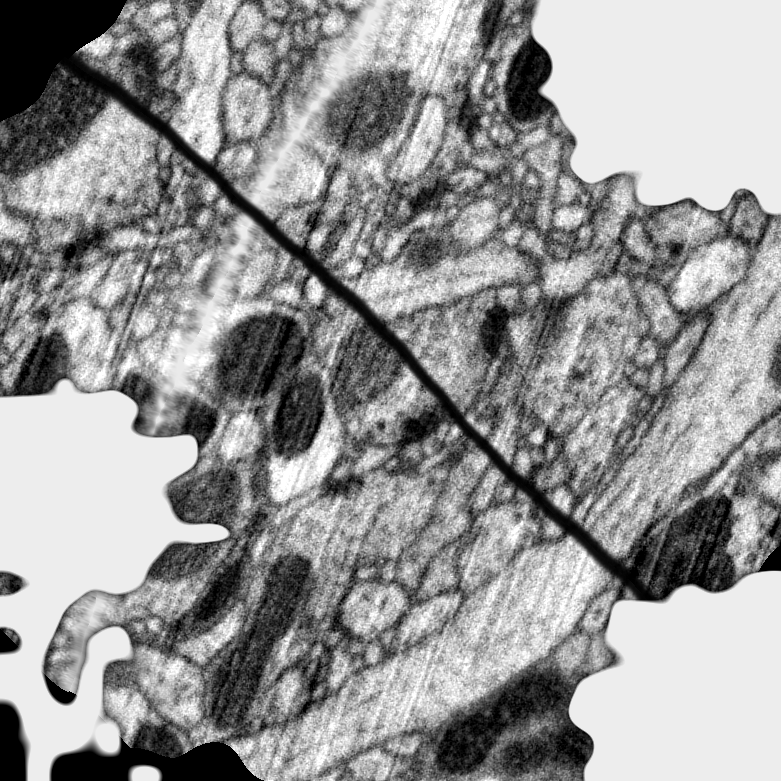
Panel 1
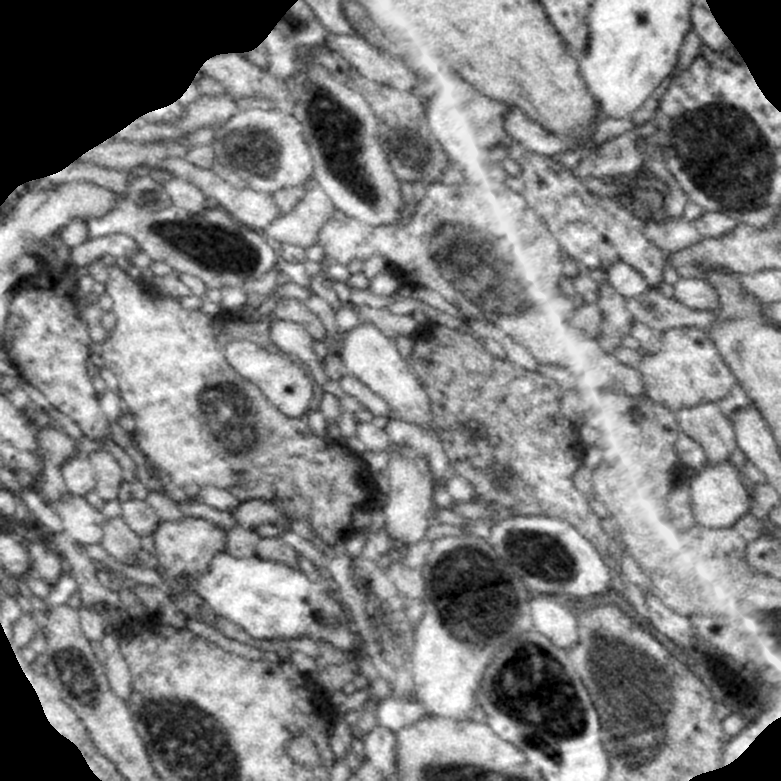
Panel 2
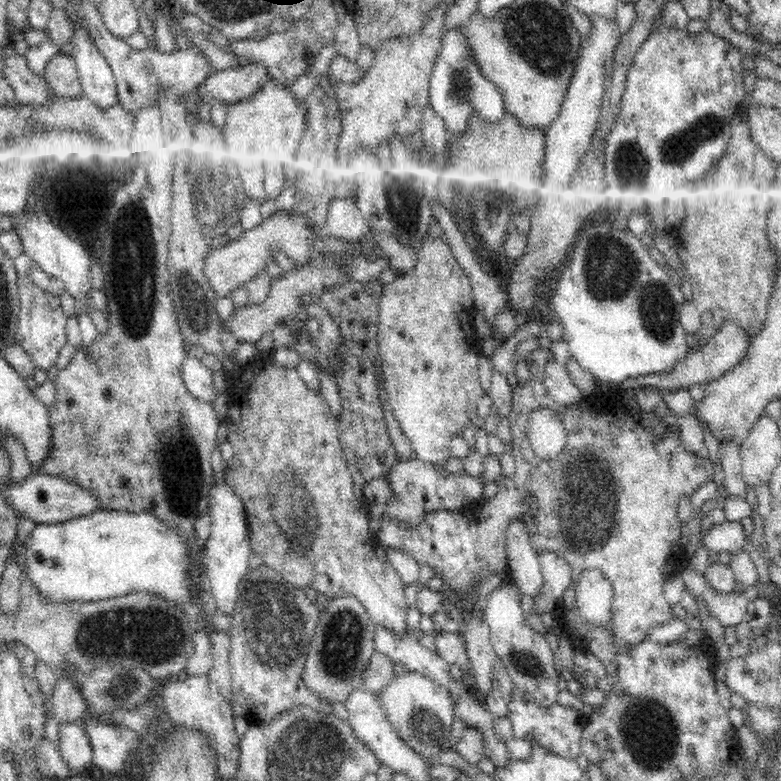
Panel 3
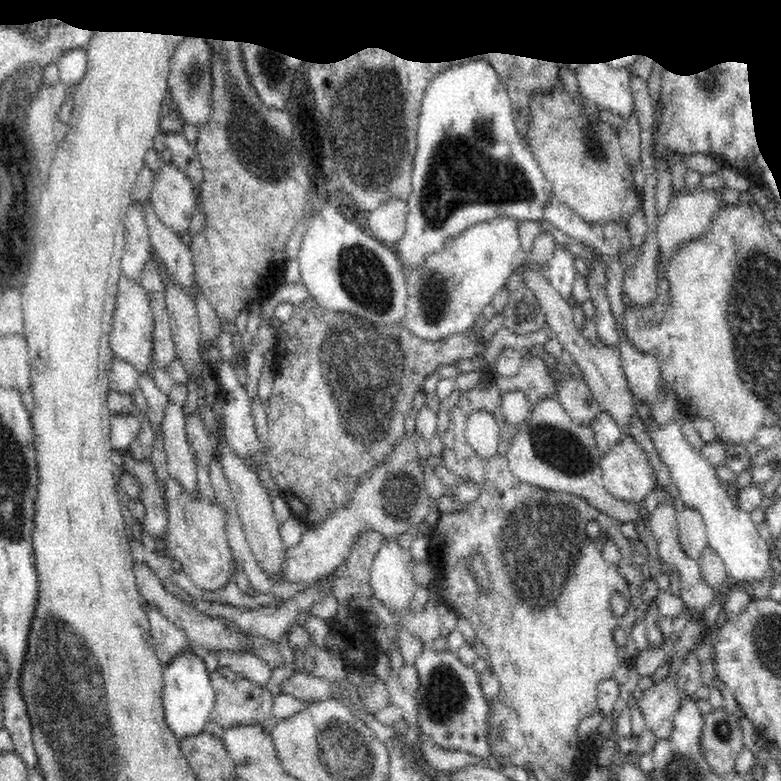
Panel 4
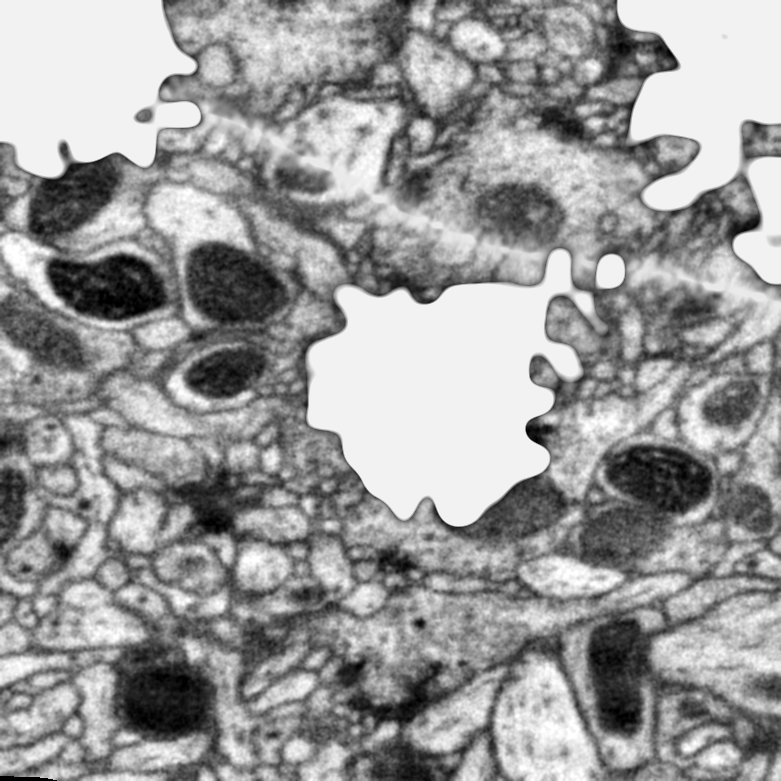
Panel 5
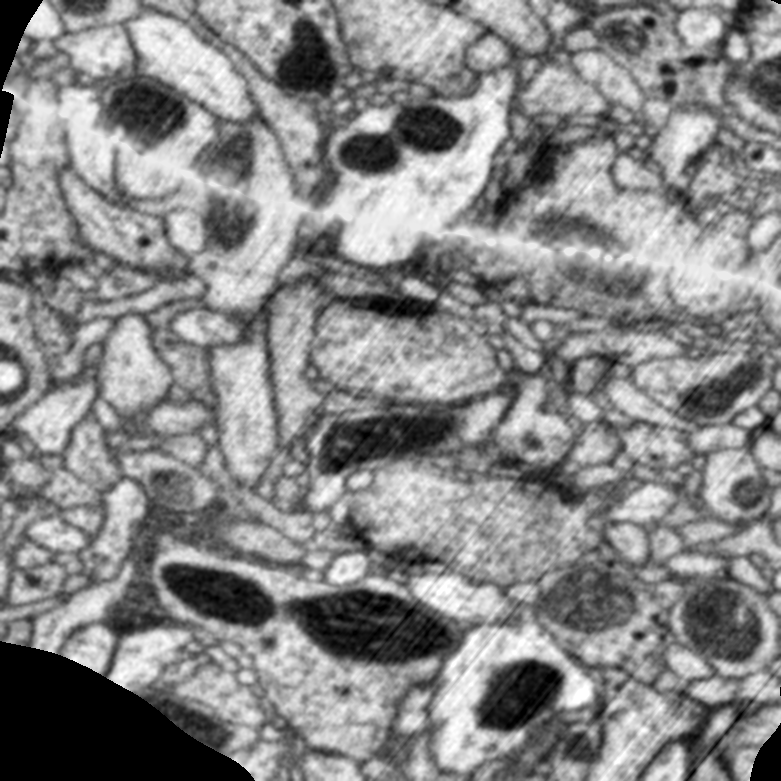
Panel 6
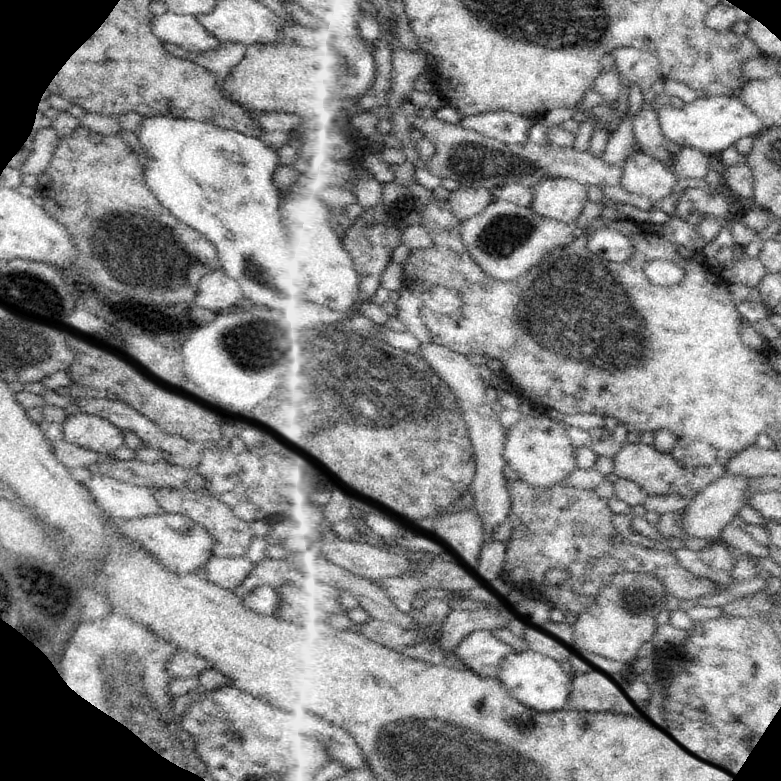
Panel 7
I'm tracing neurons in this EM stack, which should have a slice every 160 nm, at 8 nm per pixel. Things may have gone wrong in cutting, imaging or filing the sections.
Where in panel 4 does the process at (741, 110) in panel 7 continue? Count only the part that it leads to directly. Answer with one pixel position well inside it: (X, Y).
(732, 536)

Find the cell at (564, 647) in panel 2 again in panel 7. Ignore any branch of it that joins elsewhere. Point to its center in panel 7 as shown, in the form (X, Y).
(217, 290)

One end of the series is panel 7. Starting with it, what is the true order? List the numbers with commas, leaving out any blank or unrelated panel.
7, 4, 1, 2, 5, 3, 6

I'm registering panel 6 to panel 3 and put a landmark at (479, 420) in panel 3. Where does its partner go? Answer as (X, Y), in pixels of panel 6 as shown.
(485, 332)

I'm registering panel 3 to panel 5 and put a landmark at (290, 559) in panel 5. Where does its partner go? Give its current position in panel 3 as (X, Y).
(222, 296)

